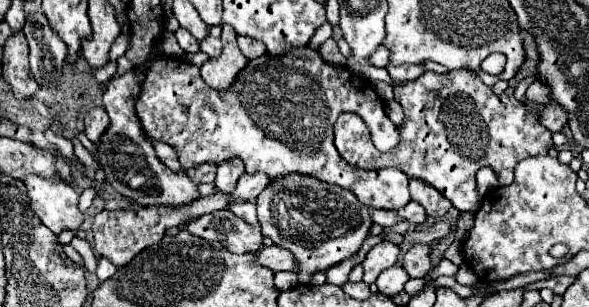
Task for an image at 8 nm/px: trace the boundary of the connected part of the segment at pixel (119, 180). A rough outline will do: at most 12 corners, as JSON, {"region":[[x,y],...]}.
{"region":[[146,68],[108,82],[96,160],[138,206],[188,206],[184,172],[156,158],[134,104]]}

